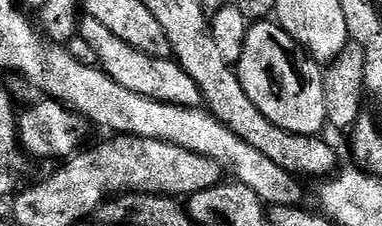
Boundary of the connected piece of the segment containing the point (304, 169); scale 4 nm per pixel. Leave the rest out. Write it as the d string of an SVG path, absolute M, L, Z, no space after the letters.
M163 30L163 32L171 46L173 57L199 85L209 111L221 122L226 123L237 135L260 149L272 162L276 162L278 166L282 166L296 176L325 178L337 171L338 156L335 150L322 140L323 137L294 134L278 128L272 121L267 120L257 105L250 100L241 83L239 71L227 60L220 46L217 45L213 30L208 33L208 38L192 38L192 34L188 34L184 42L176 42L176 34L172 34L172 30Z

